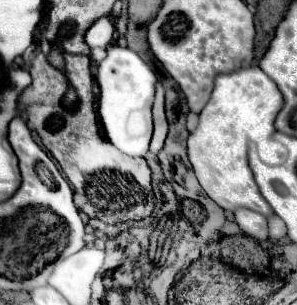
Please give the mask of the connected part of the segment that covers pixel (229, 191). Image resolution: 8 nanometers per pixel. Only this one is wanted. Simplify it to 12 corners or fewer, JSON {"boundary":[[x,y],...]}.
{"boundary":[[257,65],[219,74],[187,138],[223,210],[273,214],[247,164],[281,92]]}

